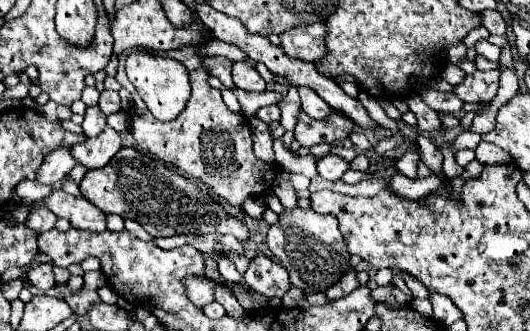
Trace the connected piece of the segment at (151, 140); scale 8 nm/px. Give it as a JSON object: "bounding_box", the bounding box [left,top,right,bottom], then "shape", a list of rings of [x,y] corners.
{"bounding_box":[116,47,276,207],"shape":[[[180,47],[176,51],[162,51],[162,55],[170,55],[172,59],[178,59],[190,73],[190,85],[192,95],[186,103],[186,109],[182,111],[182,117],[176,117],[168,123],[158,123],[144,101],[140,99],[134,85],[130,85],[130,79],[124,71],[126,53],[118,55],[118,73],[116,81],[120,81],[122,87],[126,87],[132,93],[134,105],[130,109],[130,131],[138,143],[140,149],[156,155],[158,159],[176,165],[176,169],[192,175],[194,179],[200,179],[206,183],[218,197],[224,197],[230,205],[242,207],[242,201],[252,195],[262,195],[266,189],[274,185],[276,175],[266,173],[272,169],[272,165],[260,161],[252,151],[252,133],[248,119],[244,115],[232,113],[222,97],[220,91],[210,87],[208,77],[210,71],[202,65],[204,57],[200,55],[202,47]]]}

